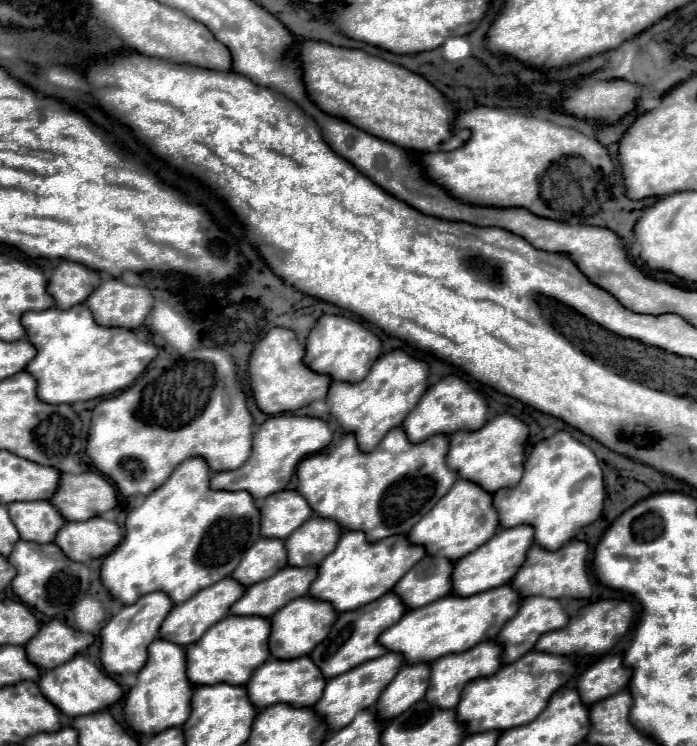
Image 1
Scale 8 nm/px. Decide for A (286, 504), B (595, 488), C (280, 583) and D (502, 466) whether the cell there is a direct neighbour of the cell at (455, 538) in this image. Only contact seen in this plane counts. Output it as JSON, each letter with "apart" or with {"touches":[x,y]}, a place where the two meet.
{"A":"apart","B":{"touches":[496,509]},"C":"apart","D":{"touches":[477,483]}}

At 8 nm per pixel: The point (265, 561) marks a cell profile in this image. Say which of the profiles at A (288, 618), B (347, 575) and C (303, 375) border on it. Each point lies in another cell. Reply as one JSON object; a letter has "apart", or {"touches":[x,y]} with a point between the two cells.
{"A":"apart","B":"apart","C":"apart"}

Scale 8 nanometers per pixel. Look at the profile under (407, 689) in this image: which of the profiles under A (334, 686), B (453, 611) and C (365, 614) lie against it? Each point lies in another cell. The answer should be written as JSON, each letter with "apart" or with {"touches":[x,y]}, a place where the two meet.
{"A":{"touches":[387,684]},"B":{"touches":[418,661]},"C":"apart"}

